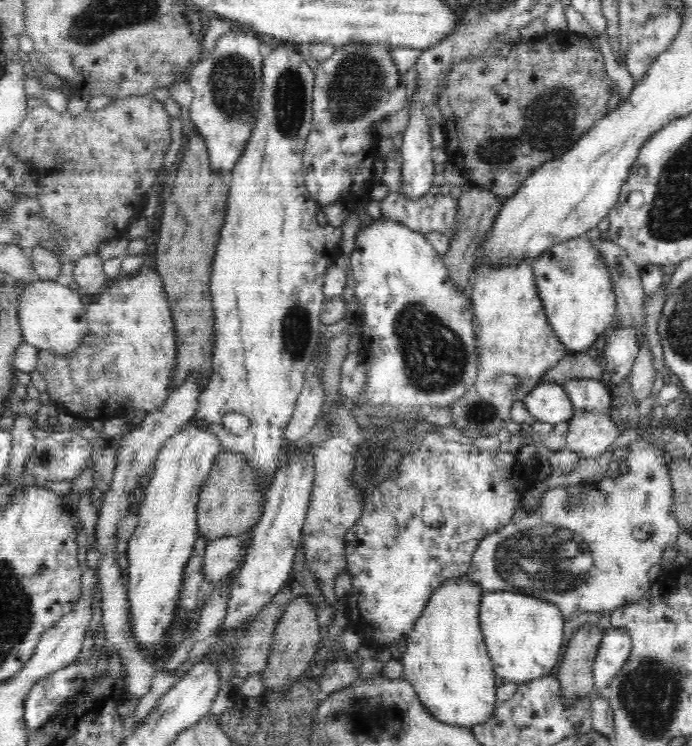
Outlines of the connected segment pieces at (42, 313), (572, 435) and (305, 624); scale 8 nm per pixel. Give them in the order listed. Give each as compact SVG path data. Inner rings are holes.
M36 280L23 288L18 298L18 318L23 343L56 356L74 353L81 345L89 328L86 307L80 301L80 291L57 281Z
M610 413L573 414L568 420L569 429L565 436L568 450L576 452L579 458L598 458L606 453L613 442L621 441L621 428L610 417Z
M295 596L292 602L286 606L281 619L277 622L268 662L259 673L262 675L266 691L282 694L282 690L286 690L285 686L299 680L299 676L306 671L312 658L314 658L314 654L318 652L320 627L316 609L307 599L307 596Z

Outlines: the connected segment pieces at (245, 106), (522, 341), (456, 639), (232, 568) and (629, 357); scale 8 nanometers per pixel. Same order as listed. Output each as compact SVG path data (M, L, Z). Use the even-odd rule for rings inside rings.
M247 30L223 34L216 41L209 58L201 58L192 67L188 78L194 89L194 98L189 106L190 119L206 143L210 167L220 170L218 173L230 174L242 156L259 115L263 58L258 38Z
M522 260L509 265L478 265L471 282L474 290L470 298L474 303L474 331L476 331L477 354L479 354L478 376L468 392L462 394L452 406L453 425L471 440L480 436L496 436L500 427L510 422L510 410L516 400L523 398L539 383L539 378L562 358L567 356L566 346L554 334L544 313L534 277L535 260Z
M467 574L442 582L428 600L426 608L422 610L422 616L414 624L406 646L403 647L404 654L401 659L403 679L412 683L420 703L428 709L428 713L440 723L470 730L489 722L498 704L497 687L494 685L496 676L487 646L483 641L484 635L479 621L479 608L484 593L485 591L477 584L467 579Z
M241 535L224 536L209 541L203 558L203 575L206 582L218 583L235 573L244 560L245 545Z
M618 327L607 336L604 354L606 372L612 383L619 384L629 376L639 354L639 342L634 327Z

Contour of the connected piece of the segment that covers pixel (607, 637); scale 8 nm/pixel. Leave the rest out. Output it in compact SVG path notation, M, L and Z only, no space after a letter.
M623 628L606 629L593 664L594 691L608 689L630 654L630 635Z

